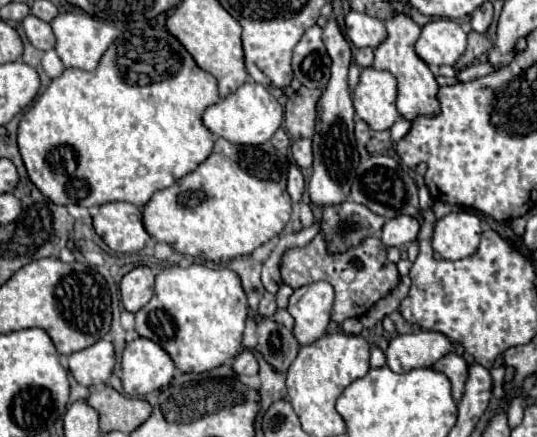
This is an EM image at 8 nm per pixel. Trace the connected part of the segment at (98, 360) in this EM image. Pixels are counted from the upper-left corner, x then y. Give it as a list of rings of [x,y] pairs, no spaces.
[[[97,341],[95,345],[69,355],[69,371],[77,383],[93,387],[107,383],[115,367],[115,351],[111,341]]]

